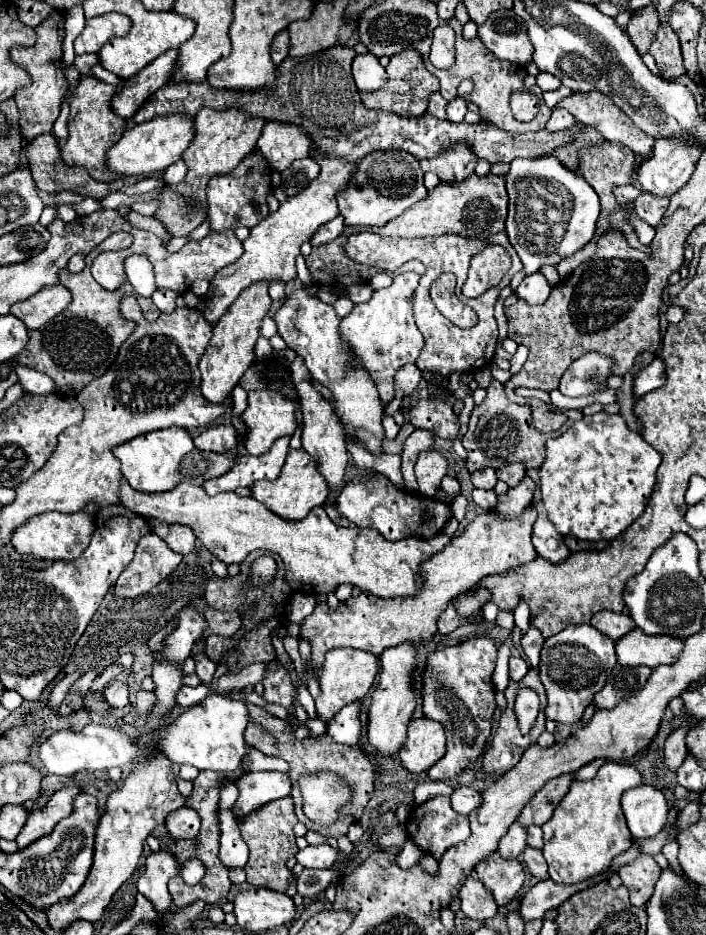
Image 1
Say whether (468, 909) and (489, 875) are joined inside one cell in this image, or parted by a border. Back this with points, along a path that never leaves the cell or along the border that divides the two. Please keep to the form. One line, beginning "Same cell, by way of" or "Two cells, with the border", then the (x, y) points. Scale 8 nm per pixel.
Two cells, with the border (473, 874), (483, 882), (490, 890), (490, 893), (493, 893), (494, 901), (501, 907)

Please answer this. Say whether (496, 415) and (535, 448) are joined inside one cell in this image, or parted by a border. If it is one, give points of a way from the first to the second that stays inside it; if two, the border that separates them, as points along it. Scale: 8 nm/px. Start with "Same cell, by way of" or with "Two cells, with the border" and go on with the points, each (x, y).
Same cell, by way of (520, 425)

